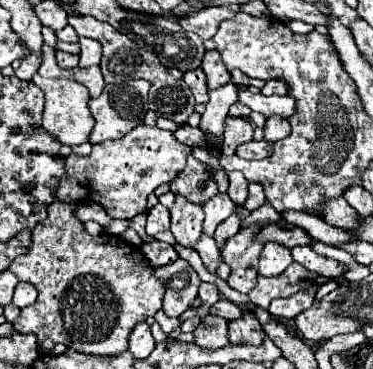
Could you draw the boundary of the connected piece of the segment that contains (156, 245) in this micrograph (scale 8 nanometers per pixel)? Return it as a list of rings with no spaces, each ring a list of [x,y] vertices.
[[[156,240],[156,242],[150,242],[150,244],[142,244],[140,248],[142,248],[142,252],[148,258],[148,262],[150,262],[152,268],[170,264],[170,262],[174,262],[178,258],[174,246],[172,244],[166,244],[166,242],[158,242]]]

